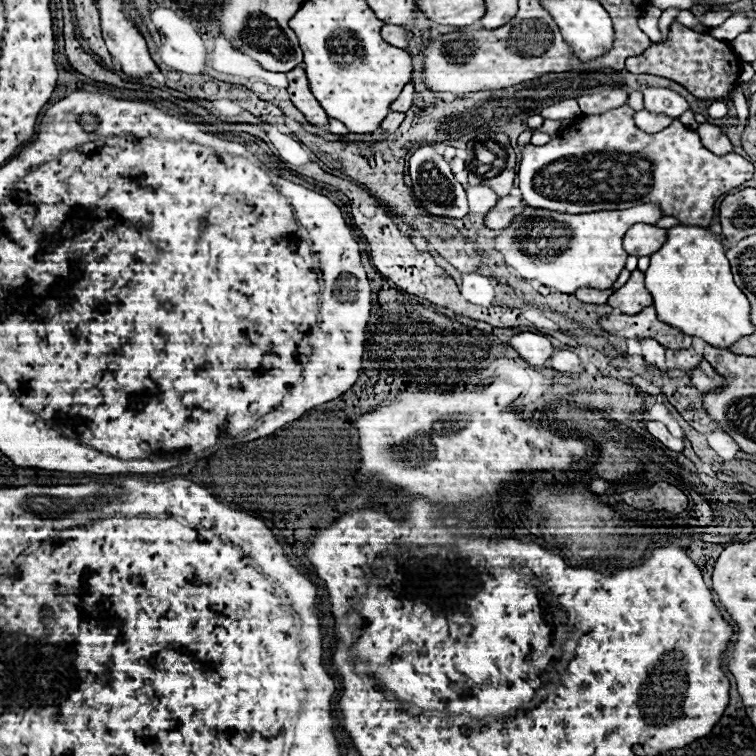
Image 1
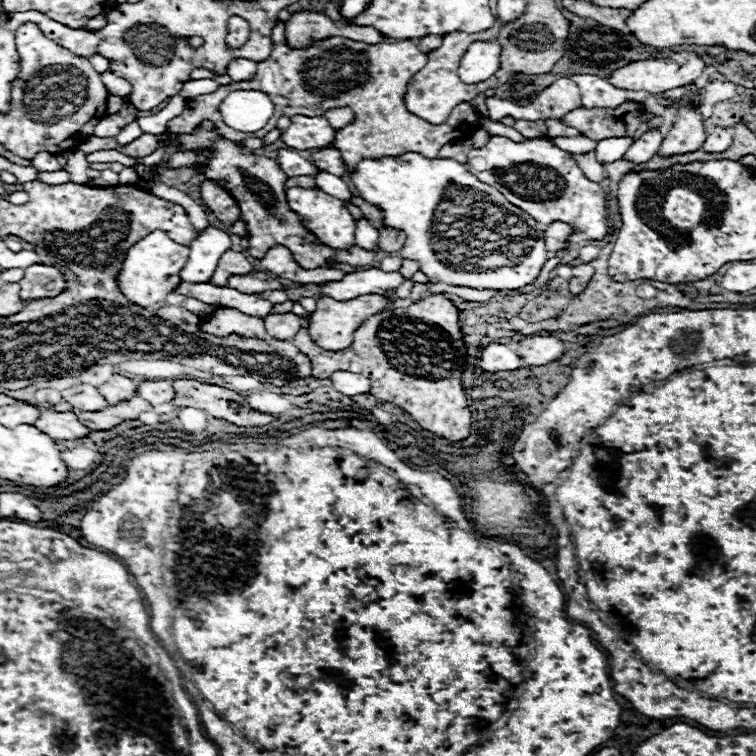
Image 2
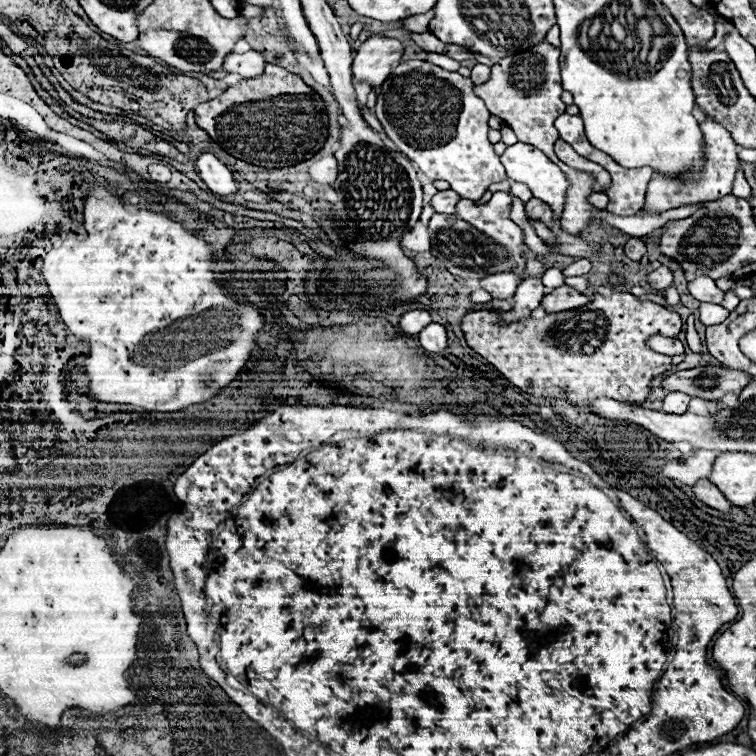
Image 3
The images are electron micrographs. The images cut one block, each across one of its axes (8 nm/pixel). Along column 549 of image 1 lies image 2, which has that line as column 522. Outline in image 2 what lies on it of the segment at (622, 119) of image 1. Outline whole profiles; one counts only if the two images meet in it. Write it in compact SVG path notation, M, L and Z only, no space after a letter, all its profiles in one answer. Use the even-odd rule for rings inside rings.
M490 136L482 148L468 150L466 164L478 180L500 190L506 200L542 224L560 220L578 226L588 234L588 240L604 240L610 232L602 186L590 182L572 160L572 154L556 148L548 138L512 142L504 136Z

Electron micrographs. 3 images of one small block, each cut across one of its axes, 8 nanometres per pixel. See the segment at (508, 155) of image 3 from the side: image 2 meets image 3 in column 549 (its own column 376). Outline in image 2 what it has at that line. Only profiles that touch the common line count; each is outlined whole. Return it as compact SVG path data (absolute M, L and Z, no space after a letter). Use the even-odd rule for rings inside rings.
M404 152L398 158L364 158L356 164L352 184L360 196L370 204L384 210L388 226L404 230L408 234L406 244L400 248L400 256L416 260L420 270L428 276L428 282L444 282L450 286L468 286L476 290L516 290L530 284L546 262L546 246L538 222L532 220L524 210L504 200L502 192L476 180L470 170L452 158L424 158L416 152Z

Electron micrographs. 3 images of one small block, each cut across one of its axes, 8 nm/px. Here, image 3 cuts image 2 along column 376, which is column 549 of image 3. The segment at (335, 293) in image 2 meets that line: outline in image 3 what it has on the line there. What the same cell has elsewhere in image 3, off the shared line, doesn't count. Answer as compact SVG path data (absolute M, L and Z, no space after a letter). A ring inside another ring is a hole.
M548 268L542 276L542 284L546 286L546 290L554 290L558 286L562 286L562 272L558 268Z

